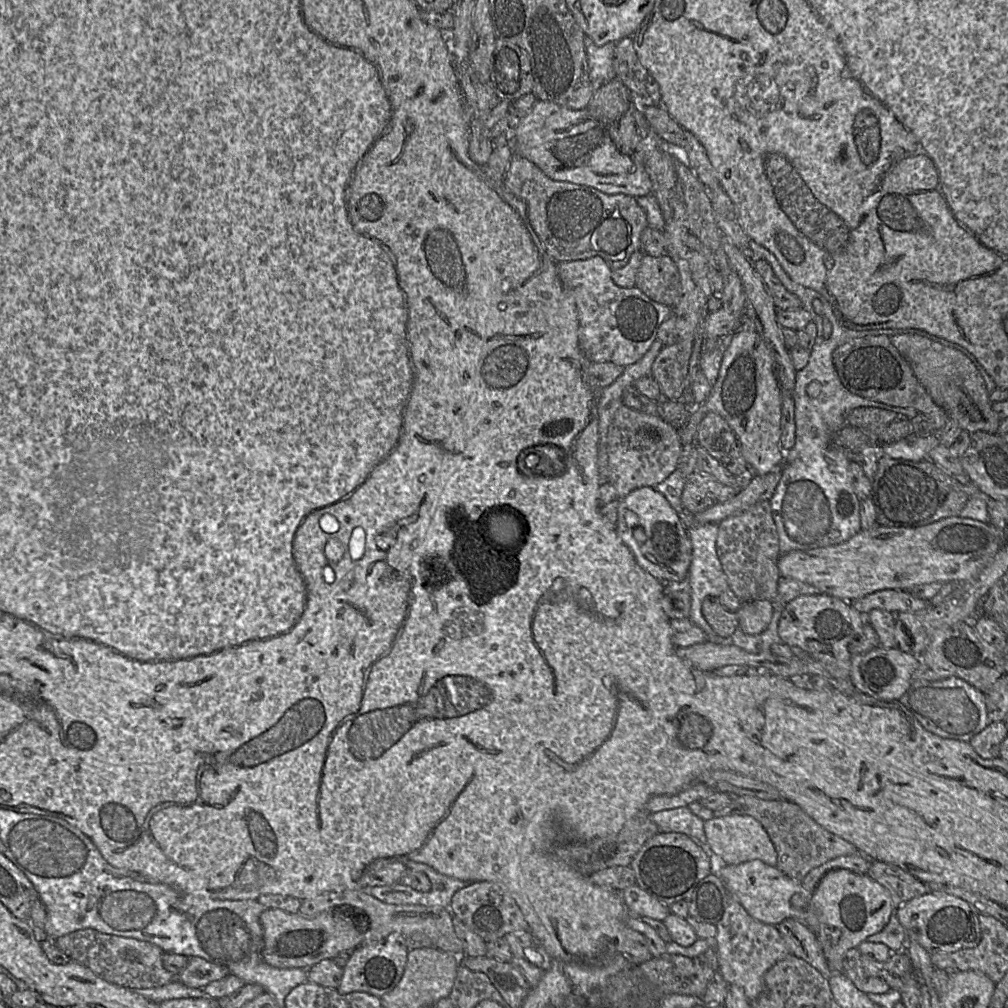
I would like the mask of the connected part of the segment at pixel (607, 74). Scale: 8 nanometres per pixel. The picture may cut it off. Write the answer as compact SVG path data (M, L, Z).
M585 35L584 45L589 67L589 77L594 89L616 77L613 66L615 43L596 45Z

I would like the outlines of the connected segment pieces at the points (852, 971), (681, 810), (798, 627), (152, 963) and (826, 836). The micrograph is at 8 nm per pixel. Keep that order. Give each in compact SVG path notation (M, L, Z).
M858 948L850 949L845 956L843 970L845 975L854 983L858 990L866 994L882 994L892 990L890 985L881 977L870 973L863 965L866 957Z
M687 806L662 810L649 814L659 832L676 832L689 836L703 850L712 854L706 844L704 820L690 812Z
M827 594L802 595L785 604L777 632L781 642L798 647L820 662L834 679L850 679L852 655L848 651L850 641L861 634L865 614L855 610L851 603Z
M88 928L59 937L55 944L71 960L88 967L104 980L130 989L160 987L177 978L163 965L162 957L165 951L146 941L104 934Z
M751 796L734 797L729 805L713 811L713 814L716 818L730 815L747 815L752 816L759 821L768 833L777 852L776 868L789 878L796 879L798 881L801 881L812 869L840 856L863 855L864 858L869 858L867 855L860 852L852 843L820 826L798 805L786 800L764 800Z

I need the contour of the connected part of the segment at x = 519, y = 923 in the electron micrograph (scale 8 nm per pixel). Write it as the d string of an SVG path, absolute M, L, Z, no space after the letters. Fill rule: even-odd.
M472 882L454 893L449 910L456 919L479 935L486 943L506 934L529 930L515 900L497 883Z

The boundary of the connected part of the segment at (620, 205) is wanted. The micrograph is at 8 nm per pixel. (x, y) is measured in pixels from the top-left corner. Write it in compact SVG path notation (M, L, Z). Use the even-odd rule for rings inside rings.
M517 153L512 156L503 183L526 203L529 223L556 263L598 256L616 270L625 266L634 252L641 251L641 235L648 222L645 211L634 197L606 194L585 185L552 180Z

